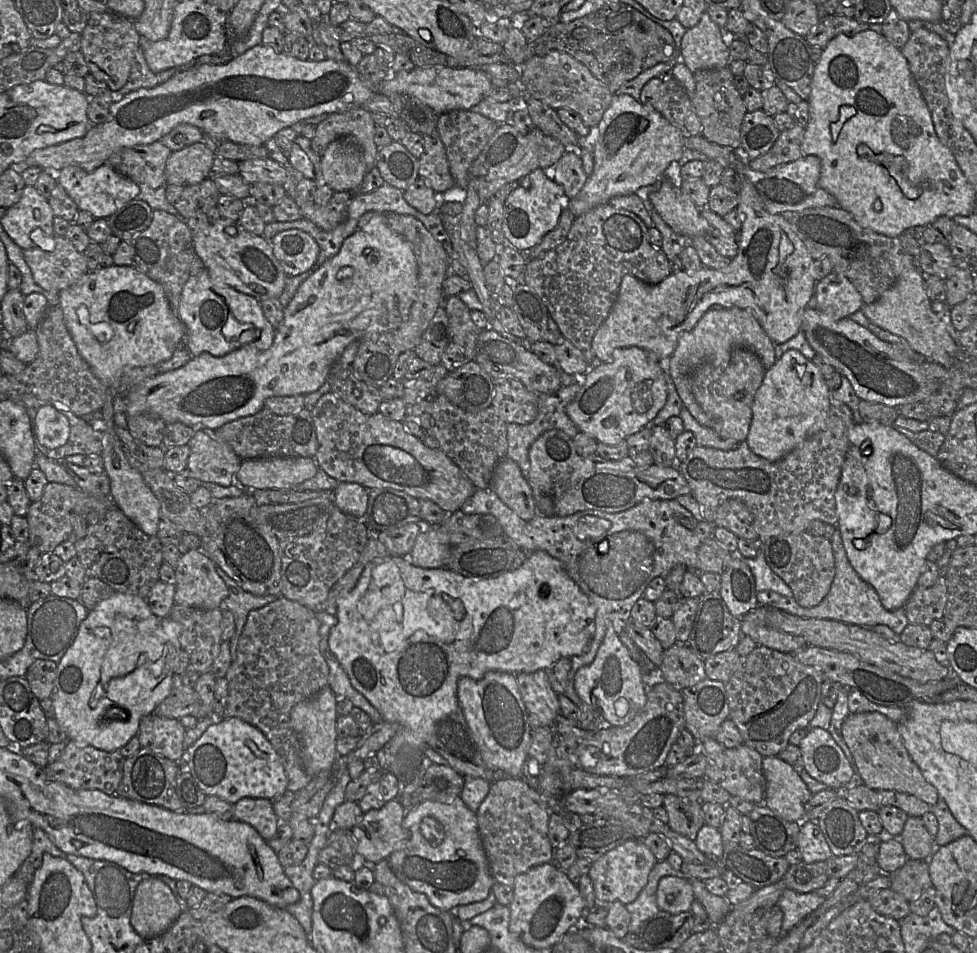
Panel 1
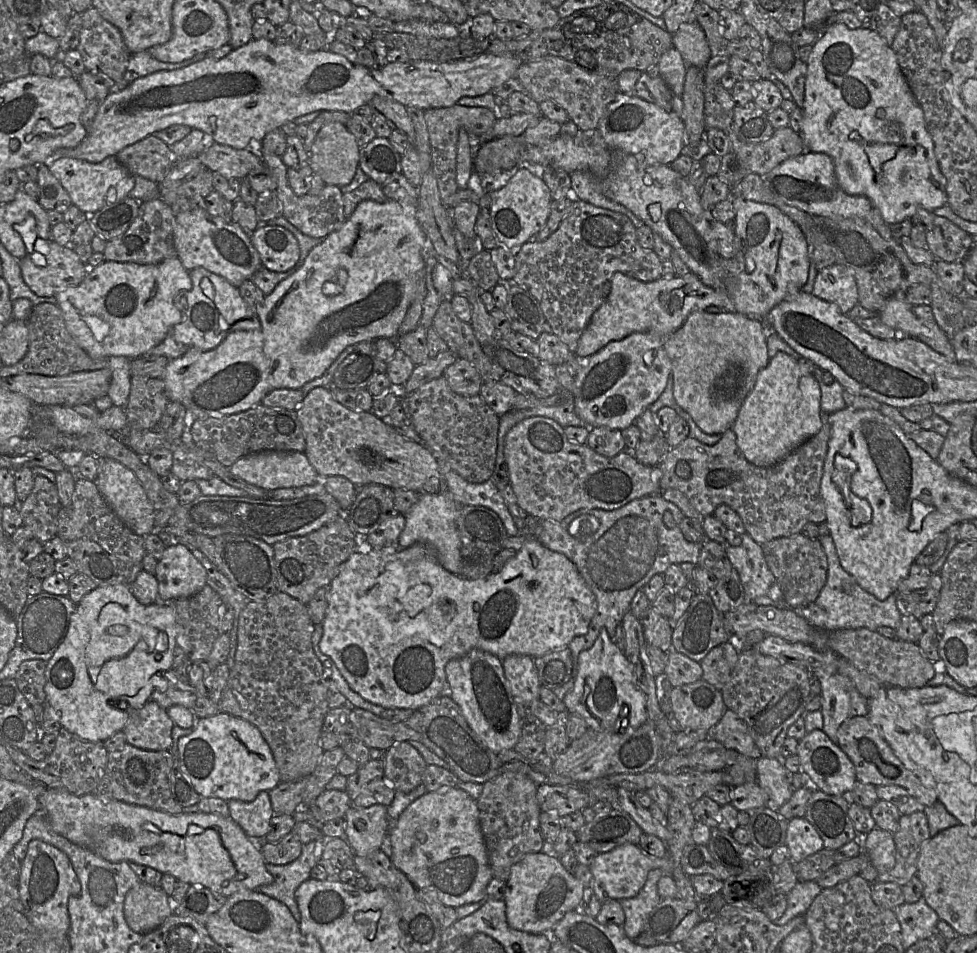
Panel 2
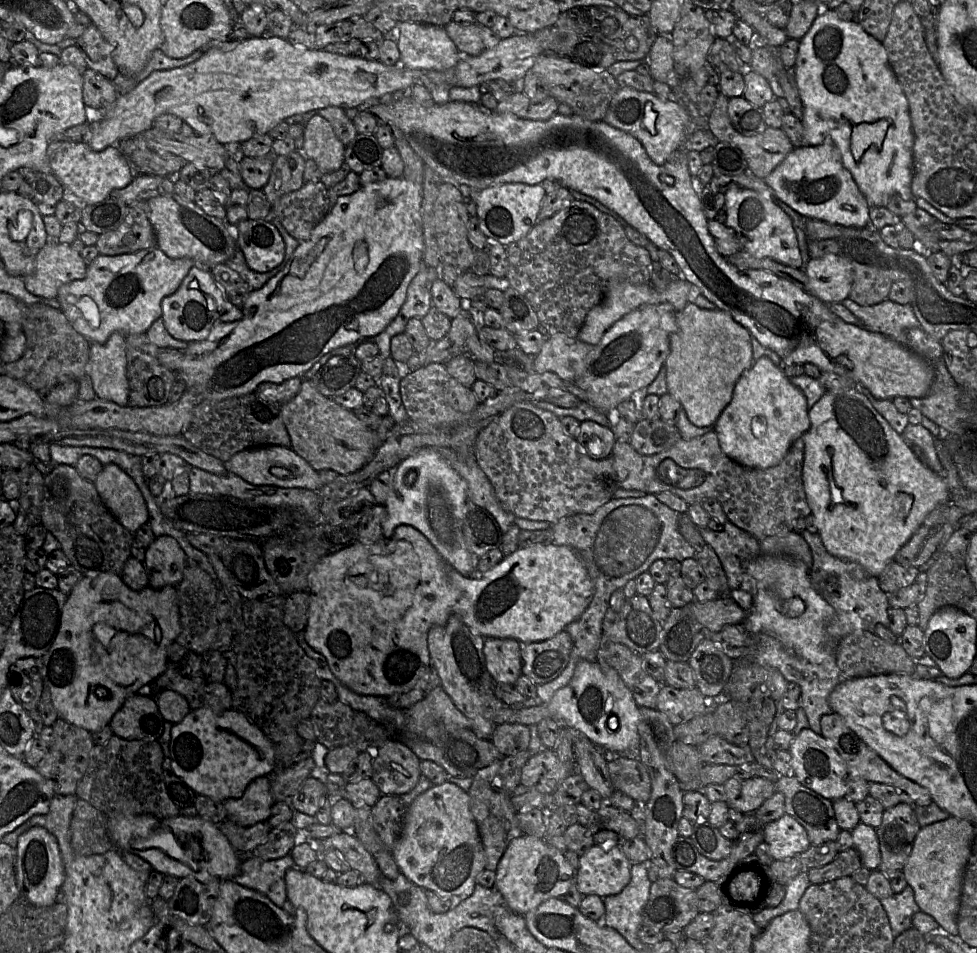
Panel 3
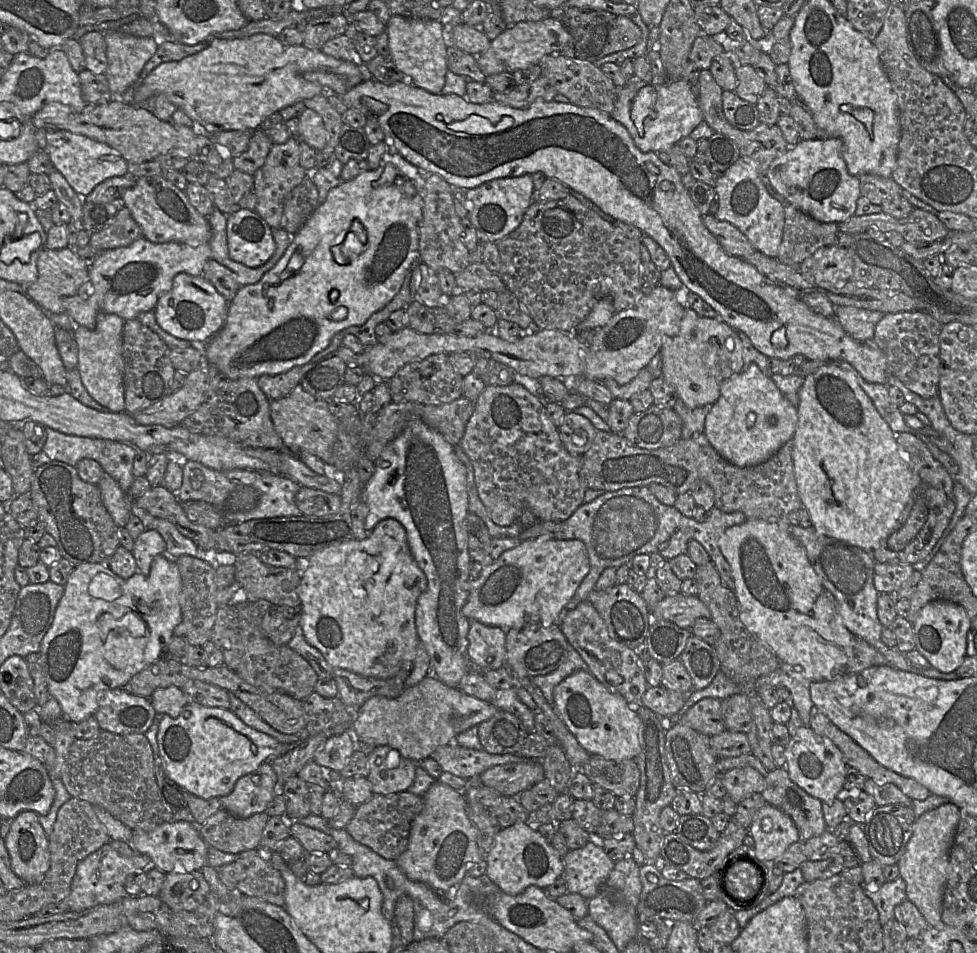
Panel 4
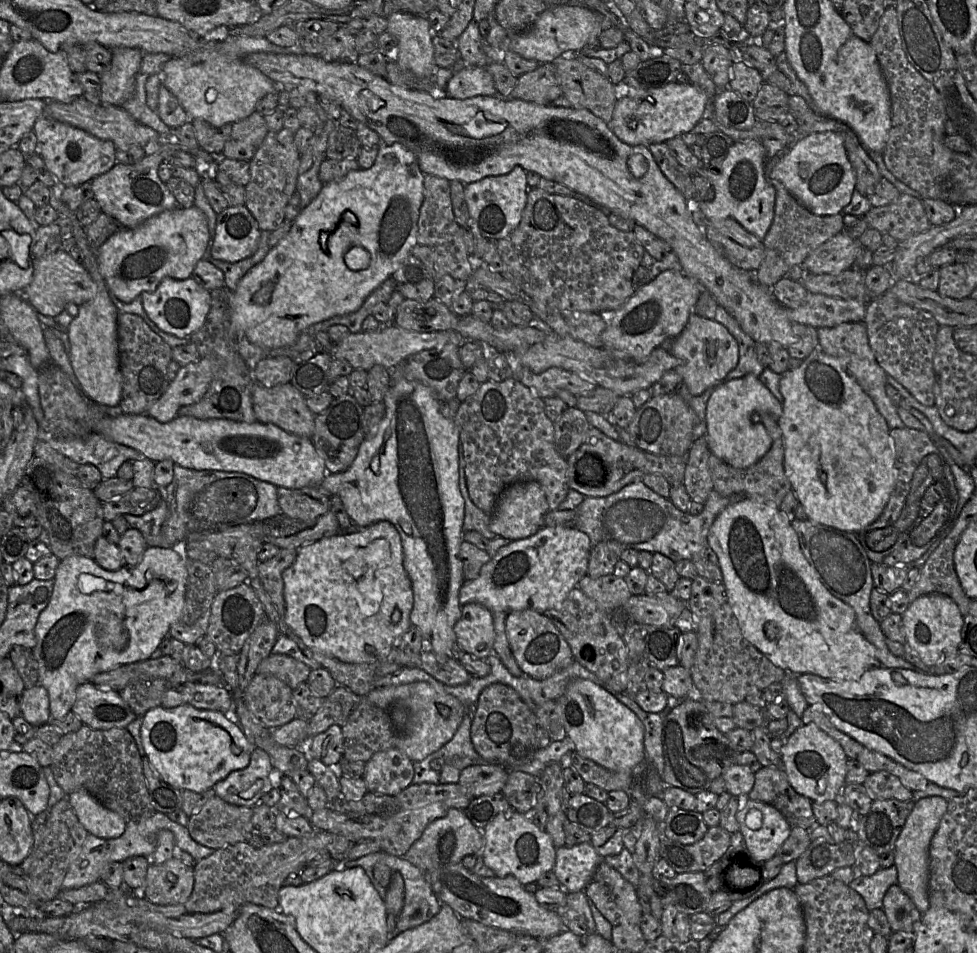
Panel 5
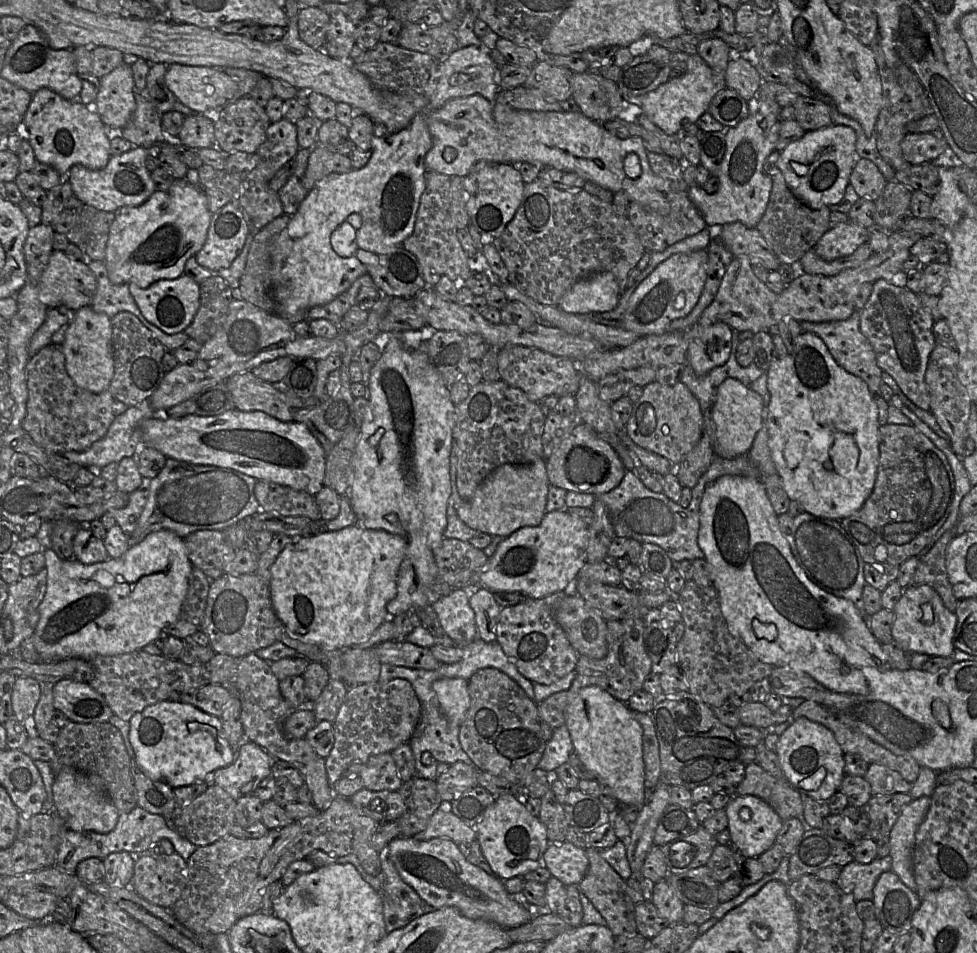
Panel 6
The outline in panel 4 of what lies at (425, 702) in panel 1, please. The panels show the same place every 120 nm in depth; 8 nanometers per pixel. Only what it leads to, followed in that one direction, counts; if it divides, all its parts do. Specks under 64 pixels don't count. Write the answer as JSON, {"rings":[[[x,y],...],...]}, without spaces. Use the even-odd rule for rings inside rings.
{"rings":[[[392,518],[383,519],[375,526],[366,539],[353,539],[338,545],[326,547],[313,553],[309,559],[298,557],[296,568],[302,571],[298,587],[298,595],[302,606],[299,627],[302,629],[307,642],[319,650],[329,664],[364,677],[389,679],[397,675],[404,662],[412,660],[415,657],[420,644],[415,621],[416,606],[420,594],[427,588],[427,577],[412,555],[405,528],[400,522]],[[544,535],[521,542],[485,567],[478,579],[469,583],[469,595],[462,612],[469,620],[508,629],[529,626],[560,626],[566,605],[590,570],[585,544]]]}

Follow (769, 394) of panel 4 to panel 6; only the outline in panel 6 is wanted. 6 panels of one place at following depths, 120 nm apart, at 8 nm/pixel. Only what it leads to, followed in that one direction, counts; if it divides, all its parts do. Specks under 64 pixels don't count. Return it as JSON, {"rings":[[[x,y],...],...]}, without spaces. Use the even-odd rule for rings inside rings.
{"rings":[[[727,378],[717,389],[710,411],[712,446],[716,456],[733,459],[747,455],[765,420],[763,398],[740,381]]]}

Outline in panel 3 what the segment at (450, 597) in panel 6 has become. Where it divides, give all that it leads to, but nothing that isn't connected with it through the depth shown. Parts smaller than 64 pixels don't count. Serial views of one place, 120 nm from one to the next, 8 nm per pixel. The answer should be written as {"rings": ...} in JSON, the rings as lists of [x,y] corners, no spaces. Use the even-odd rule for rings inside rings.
{"rings":[[[485,638],[486,666],[496,683],[514,685],[522,675],[520,645],[514,639]]]}

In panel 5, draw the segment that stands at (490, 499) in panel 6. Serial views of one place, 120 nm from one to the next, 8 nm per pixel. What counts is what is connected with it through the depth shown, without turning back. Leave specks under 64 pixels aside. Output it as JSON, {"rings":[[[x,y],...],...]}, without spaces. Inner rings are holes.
{"rings":[[[536,481],[514,484],[500,495],[489,528],[511,541],[534,535],[542,526],[549,507],[545,492]]]}

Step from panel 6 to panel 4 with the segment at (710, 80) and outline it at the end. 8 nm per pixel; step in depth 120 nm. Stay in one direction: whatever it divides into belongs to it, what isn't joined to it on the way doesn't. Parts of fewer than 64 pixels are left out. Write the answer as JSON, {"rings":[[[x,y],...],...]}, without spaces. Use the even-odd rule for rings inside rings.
{"rings":[[[683,79],[666,84],[635,81],[616,87],[614,110],[610,115],[627,128],[642,152],[656,153],[679,145],[704,120],[698,98]]]}

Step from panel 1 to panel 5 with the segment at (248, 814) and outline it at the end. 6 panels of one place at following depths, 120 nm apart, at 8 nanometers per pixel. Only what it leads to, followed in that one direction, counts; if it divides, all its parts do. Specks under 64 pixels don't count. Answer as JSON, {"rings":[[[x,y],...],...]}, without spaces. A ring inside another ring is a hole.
{"rings":[[[256,748],[249,765],[231,772],[215,784],[214,790],[217,796],[230,804],[253,808],[273,789],[277,773],[269,754]]]}

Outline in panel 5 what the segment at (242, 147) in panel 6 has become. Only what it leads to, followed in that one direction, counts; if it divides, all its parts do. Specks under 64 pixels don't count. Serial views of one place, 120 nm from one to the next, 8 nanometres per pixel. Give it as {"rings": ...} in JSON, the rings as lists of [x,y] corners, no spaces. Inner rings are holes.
{"rings":[[[255,110],[245,119],[231,124],[231,133],[224,145],[221,157],[250,161],[262,145],[268,132],[264,116]]]}

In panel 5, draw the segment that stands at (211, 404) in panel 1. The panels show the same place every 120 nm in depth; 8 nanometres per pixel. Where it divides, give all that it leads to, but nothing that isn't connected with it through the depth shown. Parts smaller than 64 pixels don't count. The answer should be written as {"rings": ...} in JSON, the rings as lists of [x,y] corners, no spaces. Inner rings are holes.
{"rings":[[[380,143],[378,155],[372,167],[353,170],[342,178],[325,183],[319,194],[307,206],[302,208],[298,216],[292,222],[289,233],[270,248],[269,252],[260,263],[247,272],[234,291],[230,291],[229,322],[232,338],[244,336],[251,343],[269,351],[286,348],[293,345],[300,334],[308,331],[314,324],[335,316],[346,315],[359,310],[367,297],[383,282],[392,277],[400,264],[411,254],[411,249],[416,244],[418,219],[424,199],[424,177],[425,174],[420,169],[418,159],[411,150],[400,143],[393,143],[391,145]],[[346,211],[351,211],[357,217],[356,224],[351,224],[343,219],[343,215]],[[322,232],[327,232],[328,234],[325,251],[320,243],[320,235]]]}

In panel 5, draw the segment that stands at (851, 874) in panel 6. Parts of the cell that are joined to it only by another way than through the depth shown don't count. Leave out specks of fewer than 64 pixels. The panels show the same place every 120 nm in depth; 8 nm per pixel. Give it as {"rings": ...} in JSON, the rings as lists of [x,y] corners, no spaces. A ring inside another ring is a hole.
{"rings":[[[880,868],[871,876],[858,874],[848,885],[862,896],[869,911],[882,908],[883,897],[891,885],[897,884],[897,868]]]}

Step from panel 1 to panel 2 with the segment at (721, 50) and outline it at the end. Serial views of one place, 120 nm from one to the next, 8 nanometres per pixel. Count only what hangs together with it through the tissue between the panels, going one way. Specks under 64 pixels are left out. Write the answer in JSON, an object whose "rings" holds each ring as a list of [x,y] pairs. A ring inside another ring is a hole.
{"rings":[[[688,21],[680,26],[673,35],[673,46],[688,66],[704,69],[712,57],[705,32],[696,21]]]}

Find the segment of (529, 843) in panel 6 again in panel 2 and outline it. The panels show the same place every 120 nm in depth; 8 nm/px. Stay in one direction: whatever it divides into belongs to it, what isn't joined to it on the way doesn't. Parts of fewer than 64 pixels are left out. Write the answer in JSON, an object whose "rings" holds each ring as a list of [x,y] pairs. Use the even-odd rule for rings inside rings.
{"rings":[[[543,851],[527,854],[514,864],[505,885],[504,902],[509,926],[532,934],[550,933],[567,912],[580,906],[585,889],[565,870],[559,858]]]}

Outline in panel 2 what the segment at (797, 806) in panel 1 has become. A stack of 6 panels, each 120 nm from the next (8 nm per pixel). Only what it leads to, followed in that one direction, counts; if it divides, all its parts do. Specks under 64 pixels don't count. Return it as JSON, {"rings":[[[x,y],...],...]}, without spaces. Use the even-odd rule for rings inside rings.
{"rings":[[[760,757],[756,759],[757,783],[769,798],[769,807],[778,809],[792,796],[794,788],[791,775],[779,758]]]}

